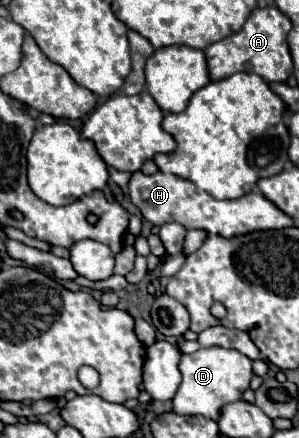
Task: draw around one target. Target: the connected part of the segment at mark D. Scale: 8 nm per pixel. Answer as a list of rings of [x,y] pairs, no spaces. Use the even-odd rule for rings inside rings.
[[[208,347],[198,349],[196,353],[182,355],[180,361],[182,385],[176,391],[172,403],[178,415],[204,415],[208,419],[218,419],[224,405],[240,401],[242,393],[250,387],[252,379],[252,361],[236,349]]]

